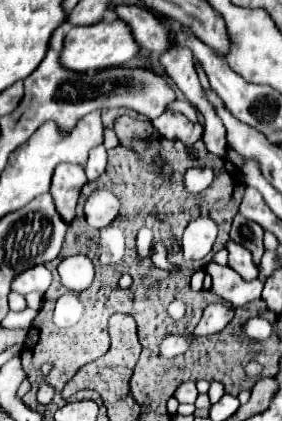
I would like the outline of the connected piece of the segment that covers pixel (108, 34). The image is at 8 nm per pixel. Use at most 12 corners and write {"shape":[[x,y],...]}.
{"shape":[[123,20],[73,26],[61,64],[121,66],[139,54]]}

